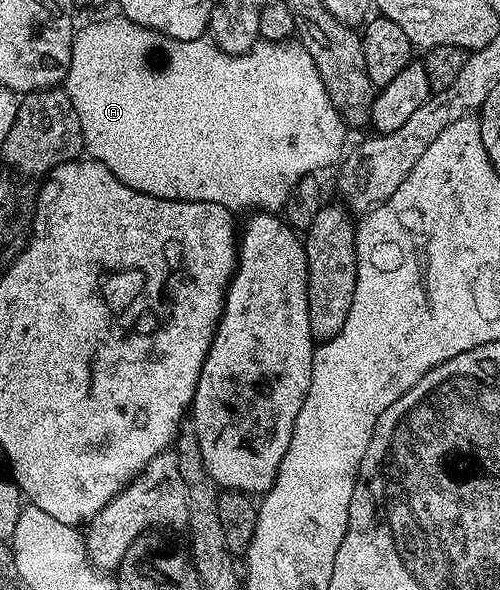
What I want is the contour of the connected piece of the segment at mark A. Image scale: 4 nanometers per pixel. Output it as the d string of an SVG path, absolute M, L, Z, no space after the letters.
M124 16L116 17L110 22L93 22L82 30L80 27L74 33L71 64L69 71L65 74L63 89L68 94L71 104L75 104L75 112L81 121L81 131L88 157L103 163L120 182L127 184L127 188L135 188L135 192L143 192L147 196L155 196L163 200L223 204L228 210L234 212L240 212L240 210L281 212L285 209L285 201L291 188L295 188L295 184L299 184L303 176L317 174L328 166L336 167L340 163L343 151L346 149L347 123L331 104L327 96L327 88L323 88L323 80L319 78L319 68L315 68L315 60L311 60L311 52L307 52L307 48L301 45L300 41L258 40L247 53L231 55L224 54L212 41L204 37L191 40L168 38L166 34L158 34L156 30L137 26Z

